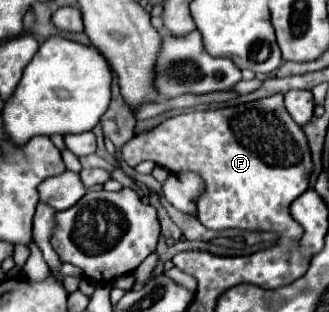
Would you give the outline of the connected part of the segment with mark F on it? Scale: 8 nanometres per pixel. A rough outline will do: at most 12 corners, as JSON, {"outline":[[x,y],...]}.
{"outline":[[282,94],[172,116],[122,148],[200,174],[210,230],[302,238],[312,158]]}

